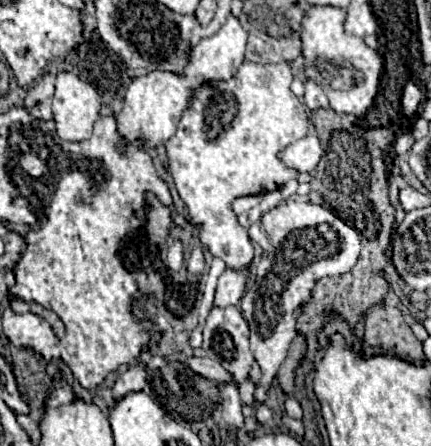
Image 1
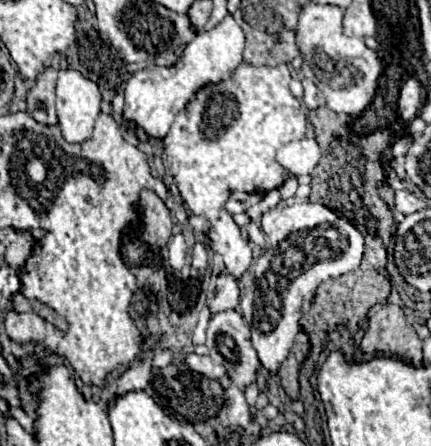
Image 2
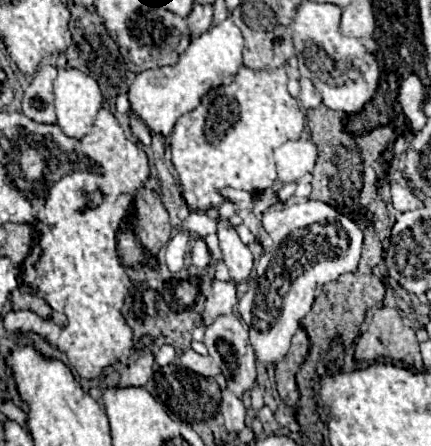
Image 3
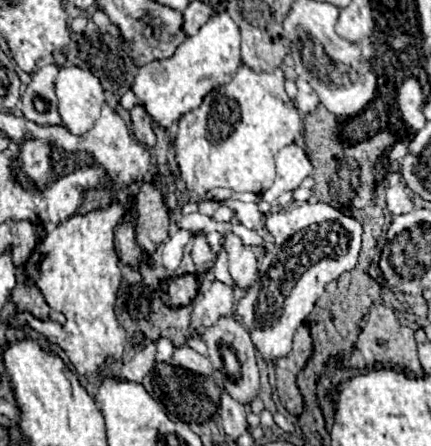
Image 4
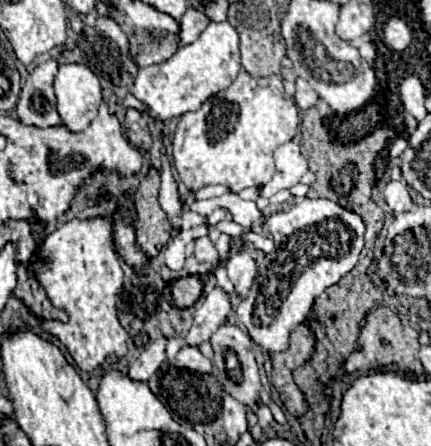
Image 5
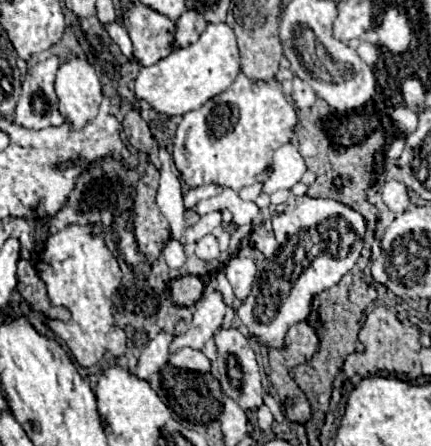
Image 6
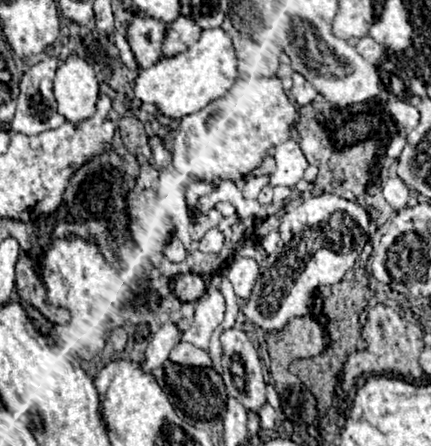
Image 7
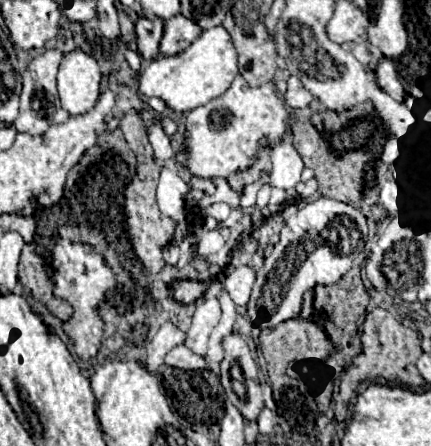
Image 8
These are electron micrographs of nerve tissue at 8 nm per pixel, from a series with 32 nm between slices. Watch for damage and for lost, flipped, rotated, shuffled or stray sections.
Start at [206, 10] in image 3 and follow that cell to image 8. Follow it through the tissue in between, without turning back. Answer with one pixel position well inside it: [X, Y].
[178, 33]

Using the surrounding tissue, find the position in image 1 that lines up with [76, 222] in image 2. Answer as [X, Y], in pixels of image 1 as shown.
[73, 219]

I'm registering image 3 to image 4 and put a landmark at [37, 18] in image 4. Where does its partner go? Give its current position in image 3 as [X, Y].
[37, 15]

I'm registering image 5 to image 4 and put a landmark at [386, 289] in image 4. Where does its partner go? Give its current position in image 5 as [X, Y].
[389, 290]

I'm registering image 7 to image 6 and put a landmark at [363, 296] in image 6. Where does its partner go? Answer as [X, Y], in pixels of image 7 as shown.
[365, 292]

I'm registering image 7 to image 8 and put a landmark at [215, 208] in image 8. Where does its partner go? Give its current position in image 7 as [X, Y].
[217, 204]

